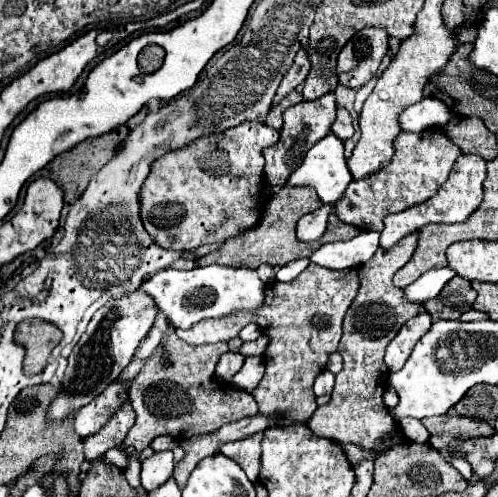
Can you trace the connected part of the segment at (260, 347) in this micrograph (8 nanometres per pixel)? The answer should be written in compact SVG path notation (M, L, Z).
M262 333L256 341L250 341L250 343L242 343L242 347L240 347L240 353L244 355L244 357L248 357L248 355L256 355L256 357L262 357L264 355L264 351L266 351L266 347L268 347L268 343L270 343L270 339Z

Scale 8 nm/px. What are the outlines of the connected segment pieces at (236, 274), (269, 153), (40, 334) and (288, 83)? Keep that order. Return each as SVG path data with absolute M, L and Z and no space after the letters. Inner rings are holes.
M206 265L192 271L164 269L142 281L144 293L152 295L158 309L168 317L174 327L188 329L194 323L210 317L224 317L234 311L256 311L264 301L264 283L258 273L248 267L222 267Z
M326 93L316 101L302 101L302 103L292 105L284 111L284 125L280 129L278 143L274 143L270 149L266 147L266 151L262 151L262 157L266 161L266 165L264 165L264 169L266 169L264 191L268 197L278 193L286 185L290 171L294 171L294 167L298 167L298 163L302 163L302 157L308 153L308 149L314 143L318 143L318 139L322 139L330 133L330 125L334 123L334 119L336 119L336 97L334 97L334 93Z
M24 319L16 327L14 339L16 339L16 343L24 345L24 349L26 349L24 373L36 375L46 367L48 355L60 343L62 333L58 331L58 327L54 327L52 323L46 323L42 319Z
M302 49L302 51L298 51L298 55L296 55L292 67L290 67L290 71L284 75L284 79L282 79L282 83L280 83L278 91L276 91L274 103L278 103L292 89L296 89L298 85L302 85L304 79L306 79L306 75L308 75L308 71L310 71L310 61L308 61L308 55L306 55L306 49Z

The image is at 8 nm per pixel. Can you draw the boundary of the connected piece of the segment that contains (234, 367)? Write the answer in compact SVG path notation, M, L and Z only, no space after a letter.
M224 353L216 365L216 377L222 381L230 381L244 365L244 357L240 353Z

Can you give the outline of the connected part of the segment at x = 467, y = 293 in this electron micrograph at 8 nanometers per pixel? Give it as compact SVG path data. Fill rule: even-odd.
M456 275L446 283L438 297L424 303L424 309L432 315L432 319L458 319L462 313L470 311L474 299L476 291L472 289L470 281Z

